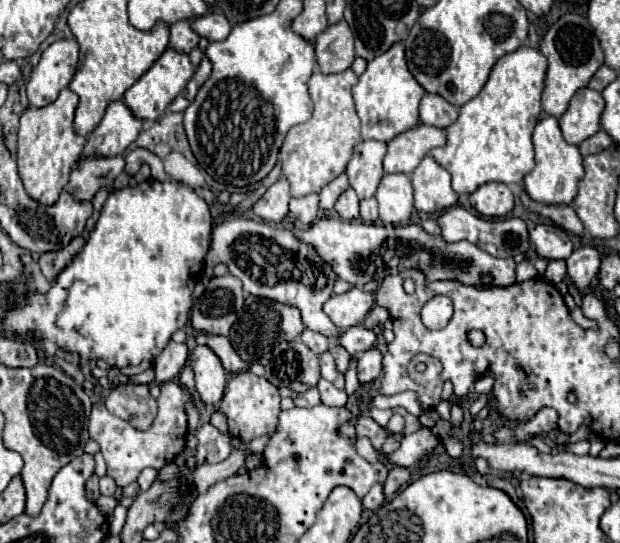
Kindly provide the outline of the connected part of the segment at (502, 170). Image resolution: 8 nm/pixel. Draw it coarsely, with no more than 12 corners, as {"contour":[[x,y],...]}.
{"contour":[[503,56],[431,150],[457,194],[535,168],[547,58]]}

